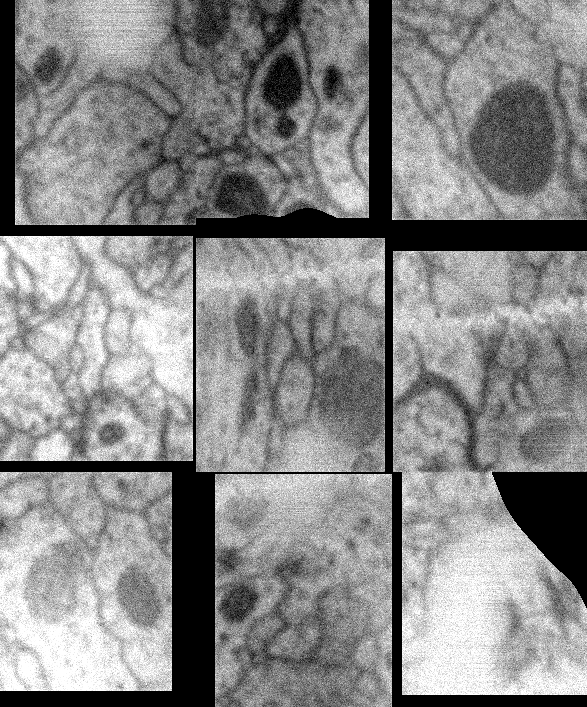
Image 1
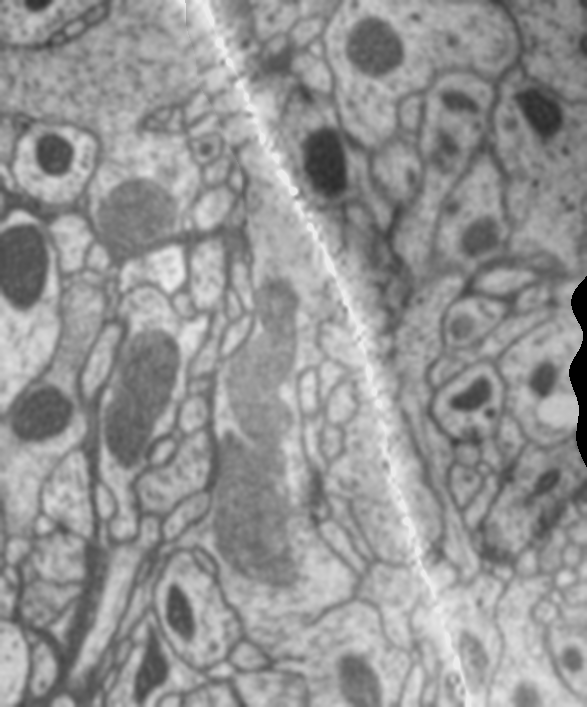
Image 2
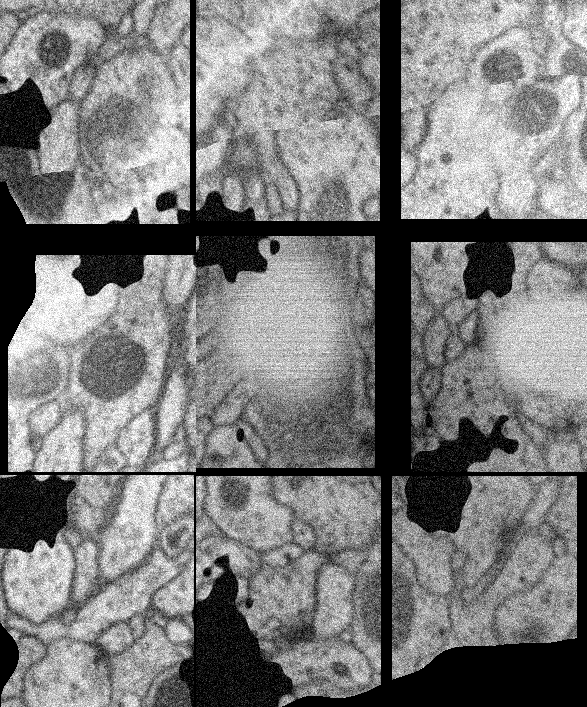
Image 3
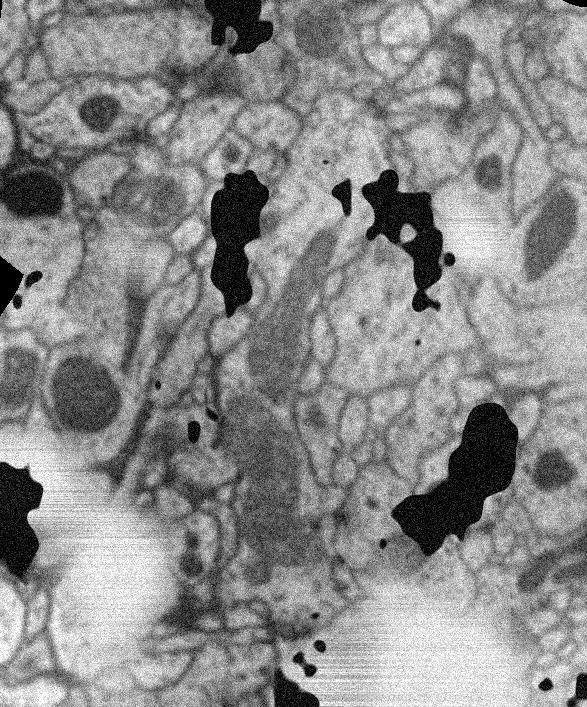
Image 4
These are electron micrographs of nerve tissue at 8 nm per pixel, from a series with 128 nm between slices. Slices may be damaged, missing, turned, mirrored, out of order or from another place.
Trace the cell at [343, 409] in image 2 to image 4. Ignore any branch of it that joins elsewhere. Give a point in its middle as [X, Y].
[353, 427]

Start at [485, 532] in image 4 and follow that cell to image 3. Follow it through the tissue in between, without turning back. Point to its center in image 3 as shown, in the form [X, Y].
[564, 460]

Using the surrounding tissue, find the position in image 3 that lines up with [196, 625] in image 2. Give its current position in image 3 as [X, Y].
[256, 514]

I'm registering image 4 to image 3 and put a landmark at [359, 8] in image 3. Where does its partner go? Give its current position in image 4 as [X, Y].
[389, 96]

